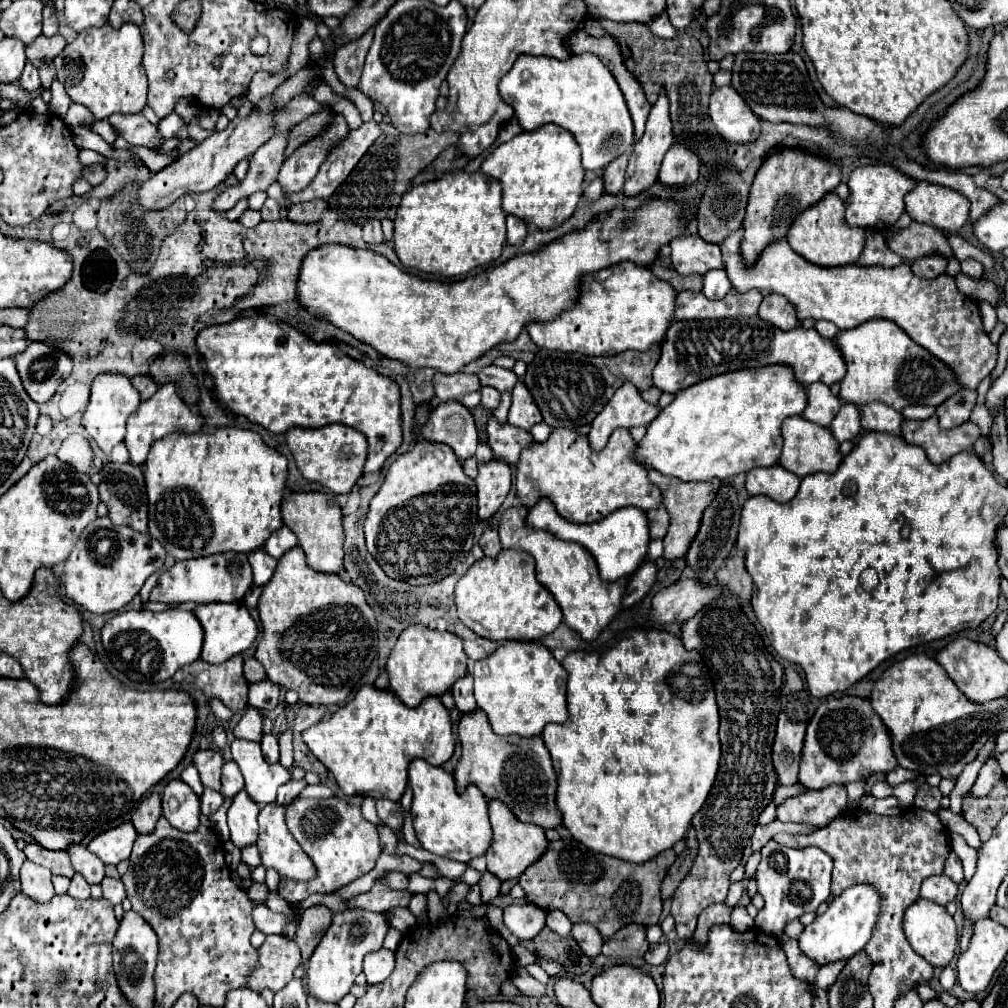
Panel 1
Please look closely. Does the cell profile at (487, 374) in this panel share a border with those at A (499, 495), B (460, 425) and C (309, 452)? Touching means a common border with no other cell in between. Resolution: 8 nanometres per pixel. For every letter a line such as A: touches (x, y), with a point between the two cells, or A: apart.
A: apart
B: apart
C: apart

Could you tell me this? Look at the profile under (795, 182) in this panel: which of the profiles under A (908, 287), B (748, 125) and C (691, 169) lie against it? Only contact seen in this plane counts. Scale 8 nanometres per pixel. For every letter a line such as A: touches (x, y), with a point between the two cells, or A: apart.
A: touches (760, 254)
B: apart
C: apart

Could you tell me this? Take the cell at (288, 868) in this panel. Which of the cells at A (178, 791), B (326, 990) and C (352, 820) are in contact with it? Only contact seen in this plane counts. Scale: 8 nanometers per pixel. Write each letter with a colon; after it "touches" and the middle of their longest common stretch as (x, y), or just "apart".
A: apart
B: apart
C: touches (303, 852)

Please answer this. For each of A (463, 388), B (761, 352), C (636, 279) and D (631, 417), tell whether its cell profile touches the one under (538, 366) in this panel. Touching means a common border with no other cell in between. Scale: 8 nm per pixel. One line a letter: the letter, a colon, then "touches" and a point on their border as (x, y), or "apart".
A: apart
B: touches (655, 365)
C: touches (599, 354)
D: touches (612, 396)

